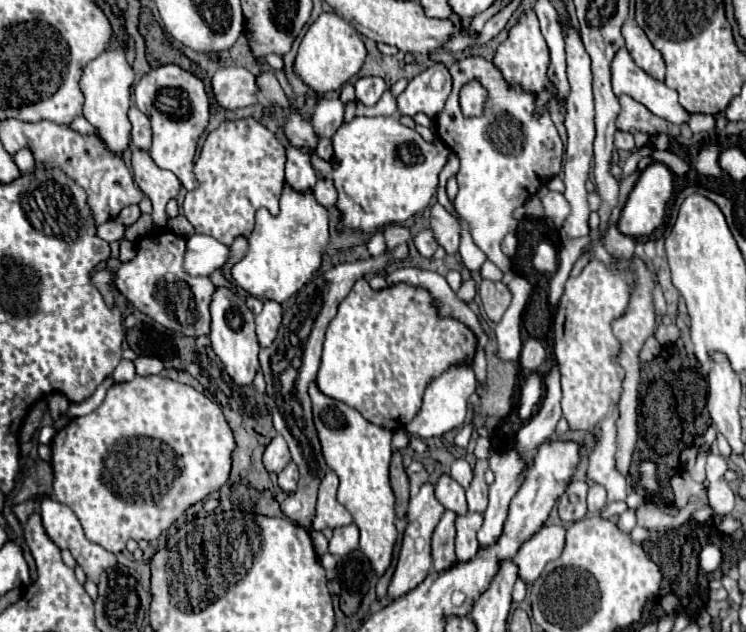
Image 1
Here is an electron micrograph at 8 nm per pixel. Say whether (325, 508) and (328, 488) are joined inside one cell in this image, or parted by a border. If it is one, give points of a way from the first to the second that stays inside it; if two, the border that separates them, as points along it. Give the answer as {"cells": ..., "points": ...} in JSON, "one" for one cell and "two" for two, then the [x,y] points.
{"cells":"one","points":[[322,499]]}

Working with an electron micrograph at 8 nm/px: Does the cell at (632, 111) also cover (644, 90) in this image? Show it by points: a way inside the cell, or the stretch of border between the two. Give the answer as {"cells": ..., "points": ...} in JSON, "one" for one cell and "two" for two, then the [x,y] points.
{"cells":"two","points":[[619,97],[623,95],[630,96],[636,102],[646,106],[652,114],[667,120],[670,126]]}

